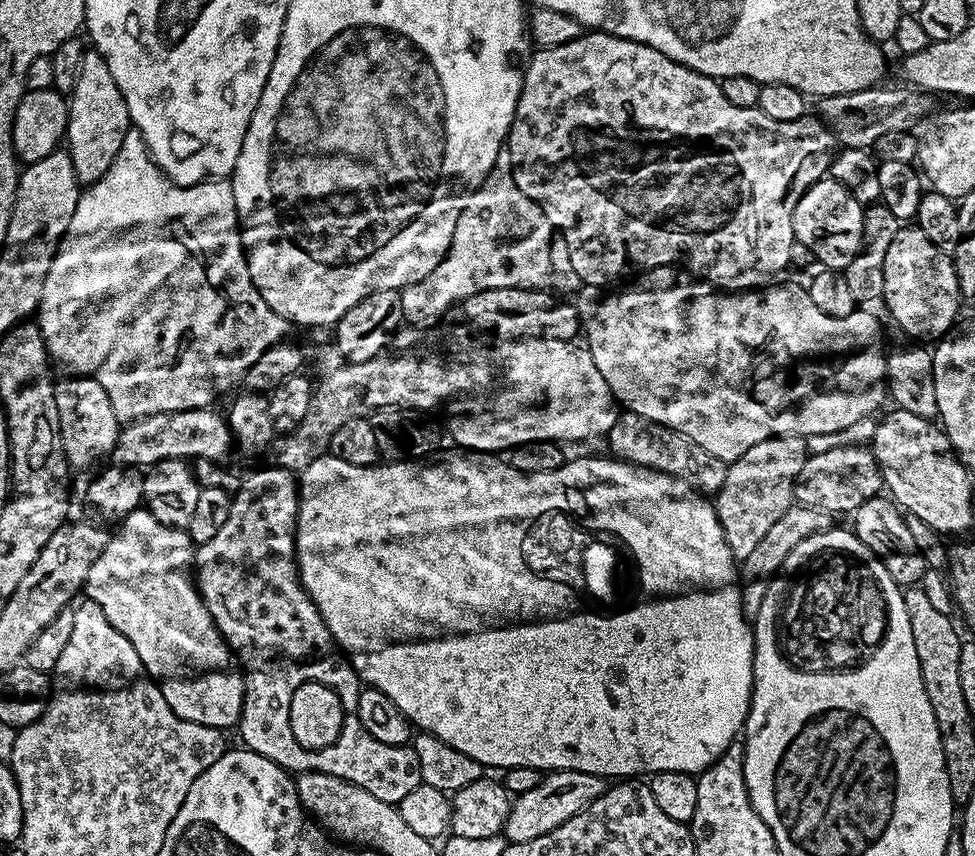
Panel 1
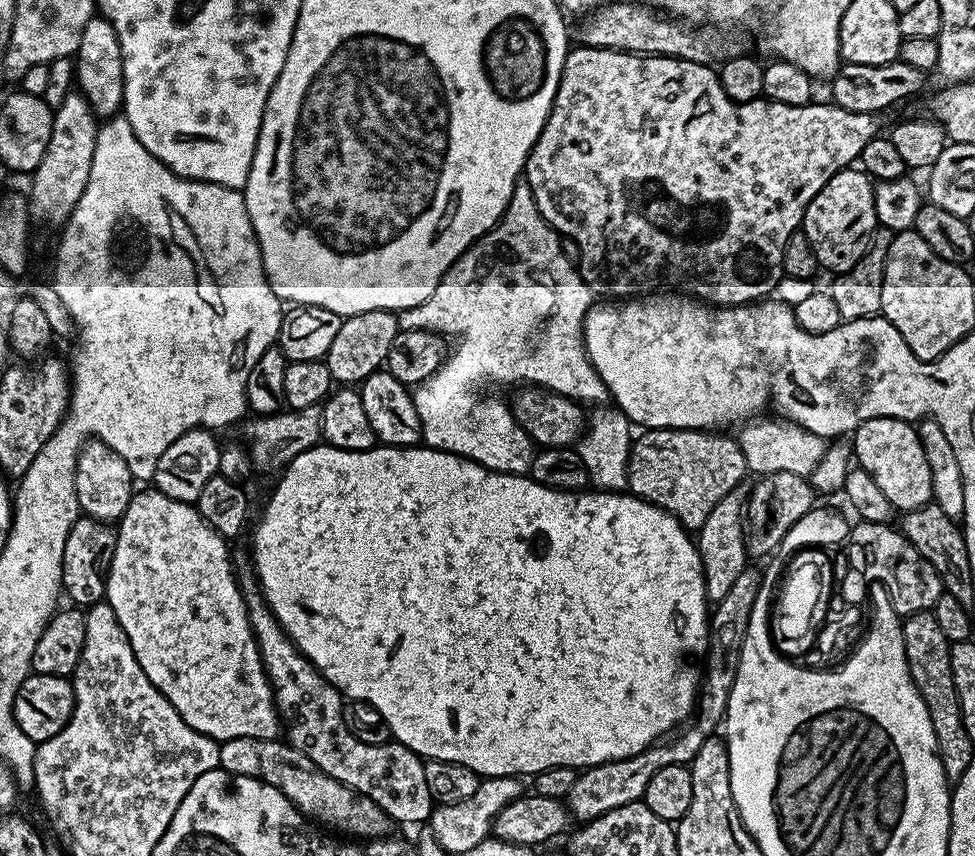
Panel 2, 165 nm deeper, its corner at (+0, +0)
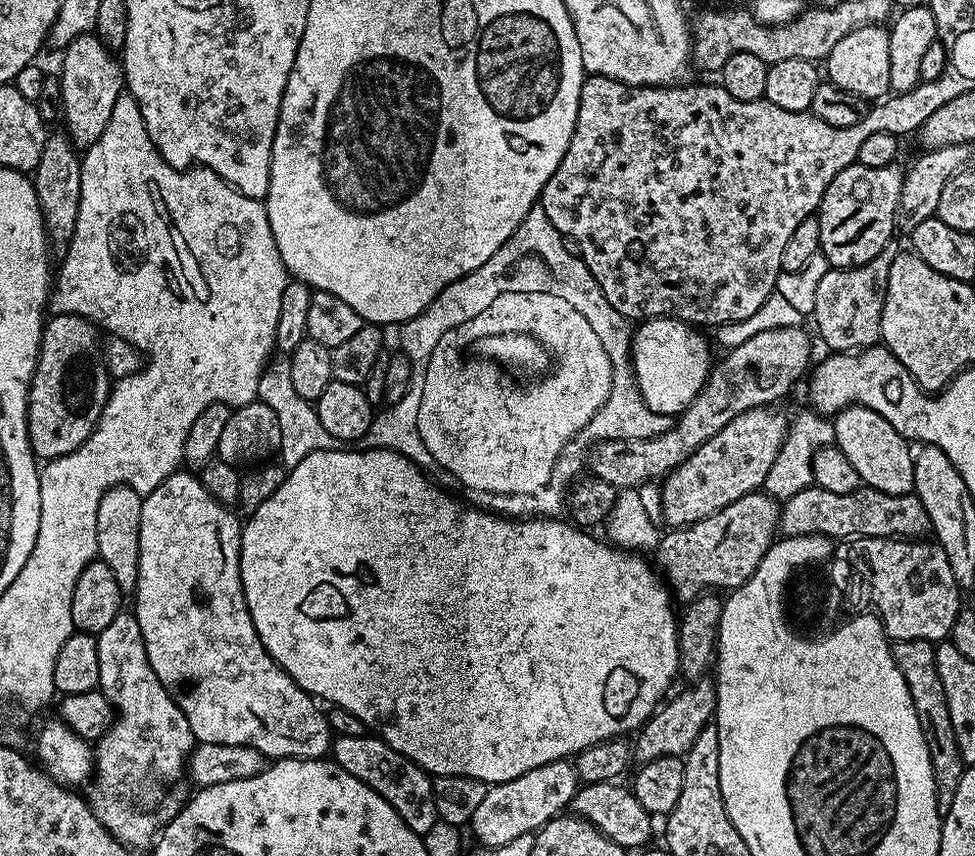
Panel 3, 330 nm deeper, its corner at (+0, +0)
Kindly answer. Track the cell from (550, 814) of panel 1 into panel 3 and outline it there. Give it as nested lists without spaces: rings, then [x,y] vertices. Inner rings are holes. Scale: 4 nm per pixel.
[[[701,678],[691,681],[684,687],[688,688],[682,689],[676,697],[673,695],[667,702],[661,703],[649,720],[635,733],[634,756],[640,764],[667,756],[683,758],[690,750],[690,746],[694,746],[694,738],[702,734],[707,724],[713,723],[716,714],[715,683],[711,679]]]

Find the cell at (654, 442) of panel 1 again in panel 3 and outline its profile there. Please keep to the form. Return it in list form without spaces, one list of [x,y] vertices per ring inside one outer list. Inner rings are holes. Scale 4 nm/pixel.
[[[765,406],[738,414],[738,418],[722,426],[714,438],[698,446],[686,462],[663,477],[659,485],[660,512],[669,529],[702,522],[702,518],[730,506],[730,502],[738,502],[738,498],[763,489],[770,468],[775,465],[783,442],[789,436],[789,417],[776,410]]]

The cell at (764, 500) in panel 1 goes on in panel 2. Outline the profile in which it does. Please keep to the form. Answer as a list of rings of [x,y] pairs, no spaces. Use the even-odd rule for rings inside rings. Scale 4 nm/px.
[[[743,487],[730,490],[730,494],[726,494],[714,510],[710,510],[710,518],[706,518],[698,529],[698,547],[704,571],[704,589],[709,601],[726,598],[738,574],[742,574],[742,570],[750,564],[746,543],[746,492]]]

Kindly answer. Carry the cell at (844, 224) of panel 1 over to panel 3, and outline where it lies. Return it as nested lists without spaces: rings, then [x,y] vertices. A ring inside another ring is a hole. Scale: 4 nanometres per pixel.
[[[859,162],[851,164],[846,170],[842,170],[826,186],[826,194],[820,200],[818,215],[820,218],[820,252],[827,258],[831,267],[853,268],[870,262],[870,258],[878,258],[882,250],[893,243],[892,232],[897,231],[896,211],[899,198],[902,194],[904,182],[903,171],[898,170],[896,164],[890,166],[862,166]]]

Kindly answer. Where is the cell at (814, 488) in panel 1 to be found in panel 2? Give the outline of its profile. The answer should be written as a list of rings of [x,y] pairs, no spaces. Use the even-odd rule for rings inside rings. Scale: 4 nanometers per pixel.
[[[770,473],[761,475],[759,482],[746,500],[746,543],[749,557],[768,558],[786,538],[790,526],[802,518],[817,503],[818,496],[805,477],[792,473]]]

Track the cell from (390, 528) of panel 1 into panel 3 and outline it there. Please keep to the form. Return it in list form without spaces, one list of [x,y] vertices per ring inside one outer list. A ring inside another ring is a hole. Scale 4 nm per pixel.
[[[343,447],[336,449],[318,450],[316,453],[306,455],[296,466],[287,469],[282,486],[258,506],[250,514],[252,520],[249,524],[243,525],[240,533],[240,577],[244,587],[244,607],[248,609],[250,618],[254,622],[254,630],[258,630],[258,638],[262,638],[262,646],[274,658],[274,662],[298,686],[302,691],[317,701],[329,700],[329,705],[350,710],[354,718],[358,718],[380,739],[386,741],[395,752],[410,758],[418,767],[432,776],[449,776],[458,774],[459,776],[469,776],[478,778],[489,786],[510,782],[538,766],[546,766],[555,760],[568,760],[575,757],[576,753],[586,750],[595,744],[603,744],[606,740],[613,738],[624,738],[635,733],[649,718],[653,712],[660,707],[662,701],[669,695],[668,687],[672,684],[672,679],[677,679],[680,663],[678,662],[678,638],[676,630],[678,627],[678,616],[672,613],[673,597],[666,587],[665,581],[658,575],[657,569],[651,563],[647,564],[643,555],[631,550],[625,550],[605,542],[603,539],[595,540],[591,531],[585,530],[567,519],[561,518],[509,518],[490,511],[481,510],[475,506],[465,506],[459,504],[443,487],[437,486],[422,469],[412,460],[408,460],[402,453],[392,452],[386,448],[367,448],[362,452],[344,452]]]

